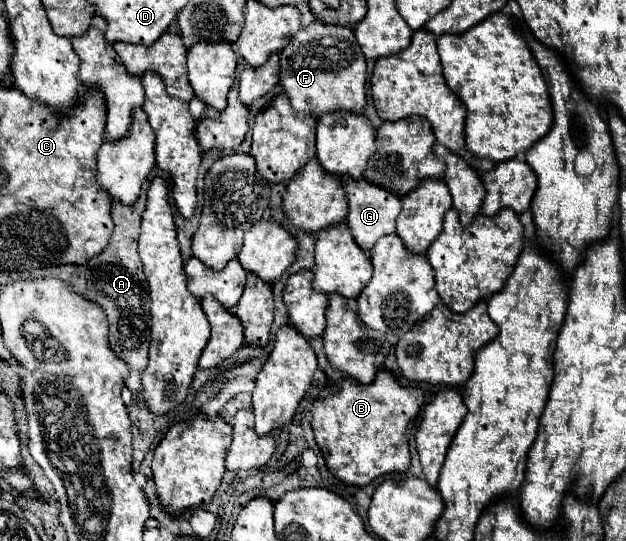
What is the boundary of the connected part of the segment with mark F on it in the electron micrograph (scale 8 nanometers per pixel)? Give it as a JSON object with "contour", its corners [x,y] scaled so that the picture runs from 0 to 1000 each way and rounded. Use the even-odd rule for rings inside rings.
{"contour":[[[498,39],[447,98],[447,153],[473,205],[578,209],[585,198],[585,113],[559,46]]]}

